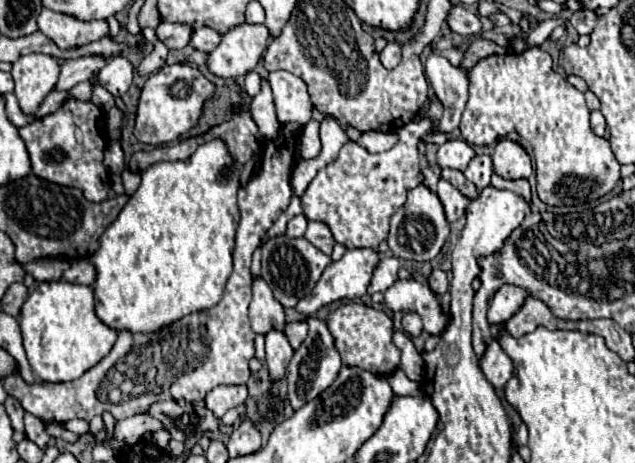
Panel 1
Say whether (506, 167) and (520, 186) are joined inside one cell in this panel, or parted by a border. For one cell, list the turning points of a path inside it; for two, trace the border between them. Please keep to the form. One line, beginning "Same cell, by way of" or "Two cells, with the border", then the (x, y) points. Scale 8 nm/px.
Two cells, with the border (494, 172), (505, 179), (528, 179)

